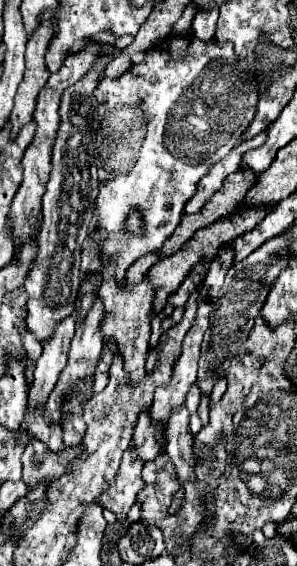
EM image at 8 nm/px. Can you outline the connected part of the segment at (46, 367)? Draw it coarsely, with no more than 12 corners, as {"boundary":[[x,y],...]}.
{"boundary":[[75,314],[55,326],[35,364],[29,410],[43,404],[67,364]]}

